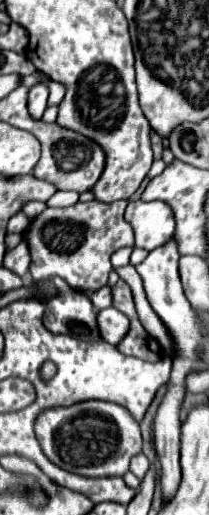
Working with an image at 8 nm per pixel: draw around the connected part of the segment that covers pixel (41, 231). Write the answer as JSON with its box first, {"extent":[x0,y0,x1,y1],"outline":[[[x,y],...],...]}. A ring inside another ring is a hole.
{"extent":[25,200,134,292],"outline":[[[128,200],[116,202],[76,202],[68,208],[48,208],[37,216],[25,231],[26,242],[32,250],[30,274],[32,280],[46,280],[52,276],[60,276],[68,282],[68,286],[76,286],[78,290],[96,292],[98,288],[108,284],[108,274],[112,270],[110,256],[124,246],[134,246],[134,230],[124,220]],[[84,226],[84,228],[76,228]]]}

